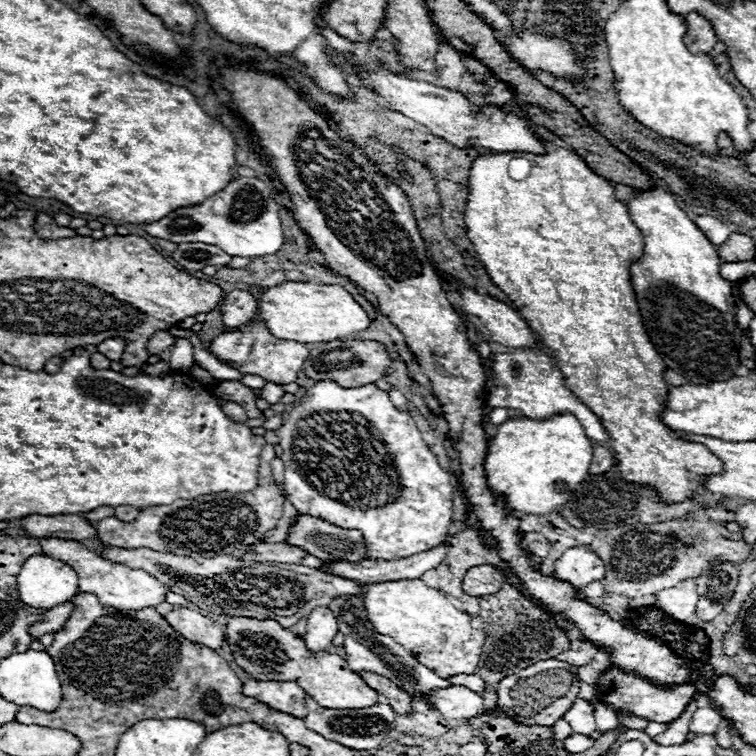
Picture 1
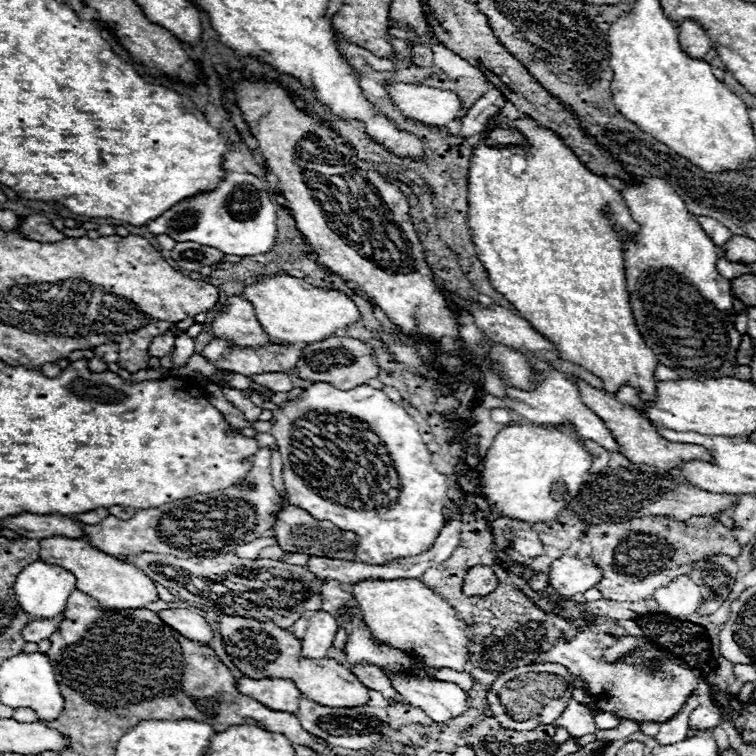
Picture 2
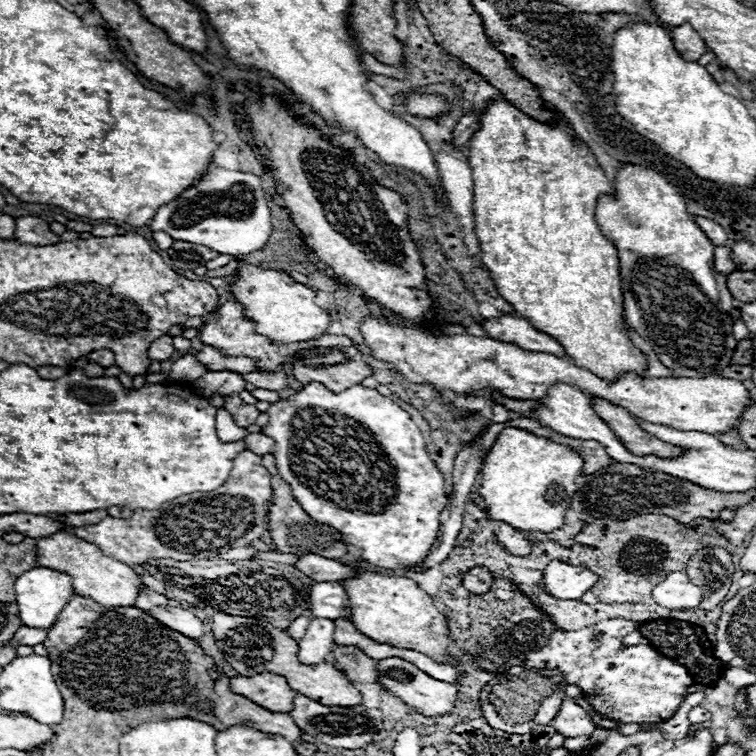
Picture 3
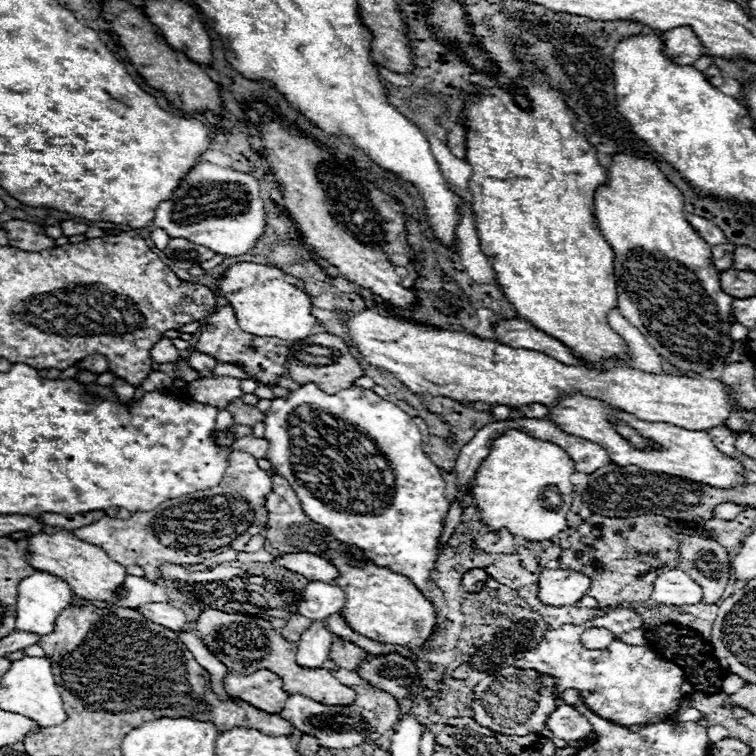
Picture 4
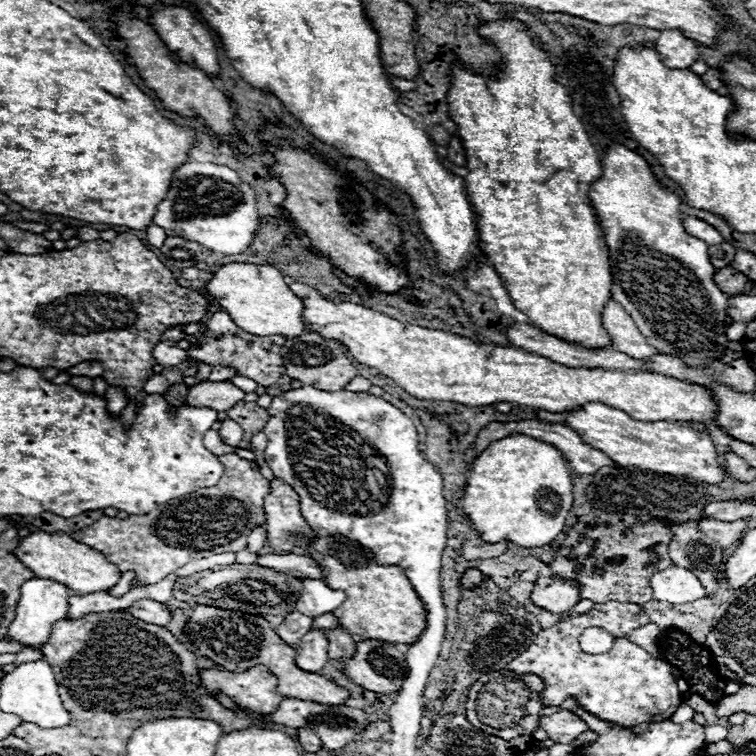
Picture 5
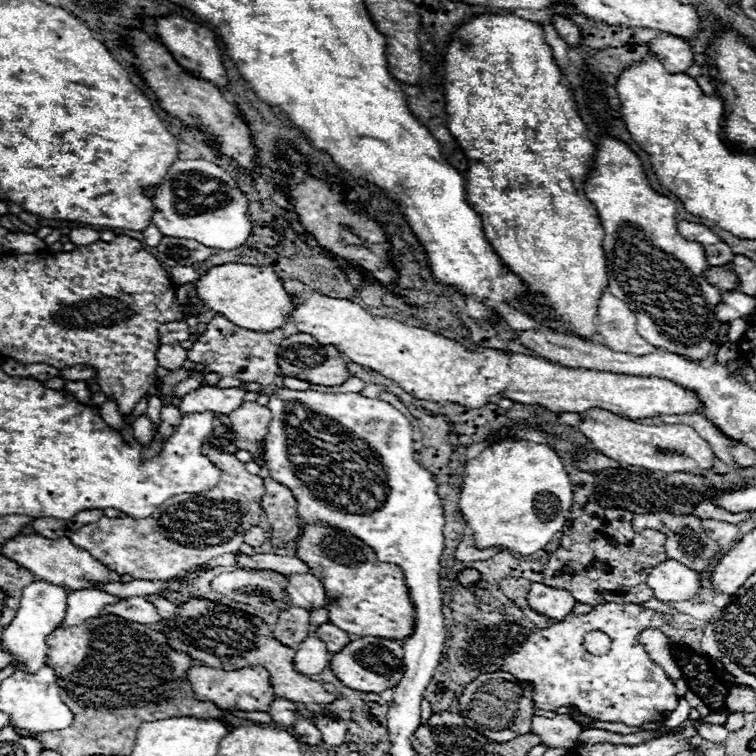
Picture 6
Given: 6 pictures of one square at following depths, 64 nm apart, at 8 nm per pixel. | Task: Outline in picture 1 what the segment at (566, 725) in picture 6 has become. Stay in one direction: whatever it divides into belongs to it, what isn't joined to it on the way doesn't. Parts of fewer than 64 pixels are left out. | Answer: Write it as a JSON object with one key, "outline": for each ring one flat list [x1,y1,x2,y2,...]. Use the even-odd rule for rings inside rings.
{"outline":[[576,698,572,708,562,716,566,718,566,722,570,722,570,728,574,734,592,734,596,732,596,722,594,722,594,708,590,702,582,700,582,698]]}

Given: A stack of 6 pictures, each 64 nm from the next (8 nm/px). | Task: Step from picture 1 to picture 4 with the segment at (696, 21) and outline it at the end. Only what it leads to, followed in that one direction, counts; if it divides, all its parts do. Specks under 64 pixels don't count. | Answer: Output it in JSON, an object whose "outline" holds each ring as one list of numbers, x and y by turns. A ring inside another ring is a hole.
{"outline":[[680,26,670,32,664,32,662,38,666,38,666,54,670,54,674,62,694,64,704,54,702,42,694,36,694,32,688,26]]}

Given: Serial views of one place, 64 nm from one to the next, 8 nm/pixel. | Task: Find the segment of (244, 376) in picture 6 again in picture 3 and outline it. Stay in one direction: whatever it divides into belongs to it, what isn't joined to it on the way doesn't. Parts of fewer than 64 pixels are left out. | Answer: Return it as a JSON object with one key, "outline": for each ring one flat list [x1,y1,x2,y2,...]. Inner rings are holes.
{"outline":[[228,300,226,304,218,306,206,320,206,324,200,328,200,340,204,346,214,346,216,350,222,350,226,356,248,356,258,362,256,372,278,372,284,368,284,358,288,358,288,348,282,342,274,342,266,336,260,336,254,332,254,324,250,320,244,320,242,308,236,300]]}

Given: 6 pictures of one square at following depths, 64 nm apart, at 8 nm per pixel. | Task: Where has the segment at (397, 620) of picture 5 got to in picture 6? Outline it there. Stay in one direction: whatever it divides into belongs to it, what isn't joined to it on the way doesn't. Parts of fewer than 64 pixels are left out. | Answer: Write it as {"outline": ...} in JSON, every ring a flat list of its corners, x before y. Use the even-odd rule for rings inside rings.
{"outline":[[300,522,300,530,302,534,296,540,296,558,300,558,316,578,322,578,326,592,330,594,330,598,334,598,334,602,328,606,328,620,334,626,342,628,348,634,378,636,378,638,390,638,390,640,404,640,406,636,412,634,414,606,408,598,408,588,404,584,404,576,398,566,378,562,370,546,354,538,352,534,346,534,344,530,338,530,326,524,310,526,306,522]]}

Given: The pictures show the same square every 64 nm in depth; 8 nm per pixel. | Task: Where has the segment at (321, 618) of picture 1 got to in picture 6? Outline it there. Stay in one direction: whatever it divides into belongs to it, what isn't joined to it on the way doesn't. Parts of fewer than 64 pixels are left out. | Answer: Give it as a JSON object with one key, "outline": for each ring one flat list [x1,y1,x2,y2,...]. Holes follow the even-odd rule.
{"outline":[[314,634,304,638,294,656,294,668,306,676,320,674,328,666,328,662,330,662,330,652,326,650,326,644,318,640]]}

